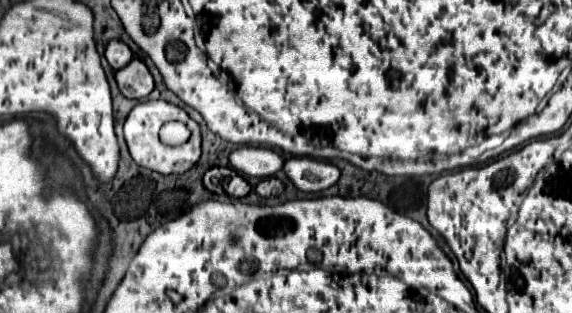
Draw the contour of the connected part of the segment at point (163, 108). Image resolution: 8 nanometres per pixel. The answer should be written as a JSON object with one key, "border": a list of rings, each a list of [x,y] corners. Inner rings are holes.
{"border":[[[146,100],[146,102],[136,104],[130,110],[130,114],[124,122],[124,138],[126,138],[132,160],[138,166],[144,166],[148,170],[156,170],[160,174],[182,174],[182,172],[190,170],[200,158],[200,130],[198,130],[198,124],[182,108],[178,108],[178,106],[174,106],[166,100]],[[166,120],[182,120],[188,126],[188,130],[192,132],[188,142],[184,142],[180,146],[164,146],[158,140],[158,130]]]}

